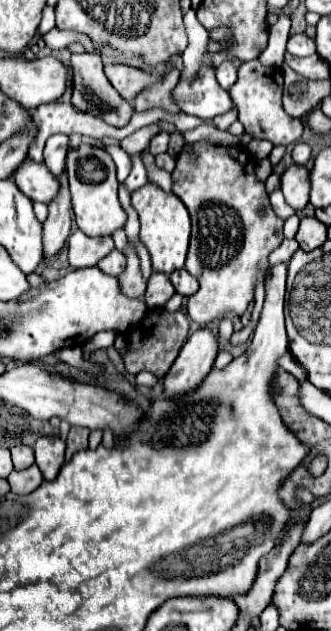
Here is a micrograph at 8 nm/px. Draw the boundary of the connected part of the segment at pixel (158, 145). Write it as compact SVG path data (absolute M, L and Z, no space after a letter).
M162 134L162 136L154 136L148 150L150 154L160 154L160 152L166 152L168 150L168 142L170 142L170 134Z

